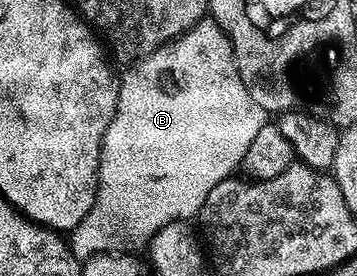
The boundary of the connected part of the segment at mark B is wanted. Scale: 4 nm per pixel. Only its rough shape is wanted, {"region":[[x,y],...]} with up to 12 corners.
{"region":[[213,20],[119,78],[80,260],[242,167],[267,111]]}

